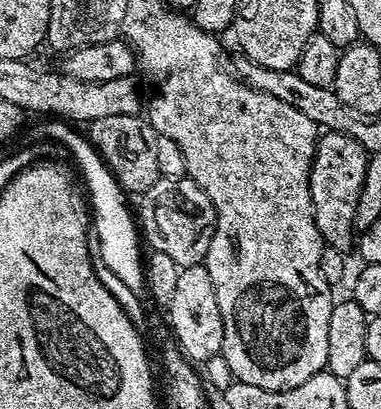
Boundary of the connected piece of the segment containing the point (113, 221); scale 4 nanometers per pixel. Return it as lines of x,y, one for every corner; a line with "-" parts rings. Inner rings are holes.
49,119
44,123
45,130
42,131
41,137
45,141
65,141
67,148
73,152
73,157
77,160
77,169
81,172
81,177
85,180
85,189
89,192
88,204
91,206
91,229
97,232
97,241
95,237
95,249
101,252
101,261
105,264
104,268
123,287
130,295
146,292
146,284
143,268
143,250
142,242
139,240
139,229
135,224
134,214
131,209
125,206
127,200
117,180
113,177
113,172
106,167
101,161
101,157
89,144
84,136
77,137
77,133
72,124
66,123
60,119
-
93,204
93,209
92,205
-
138,241
138,242
137,242

